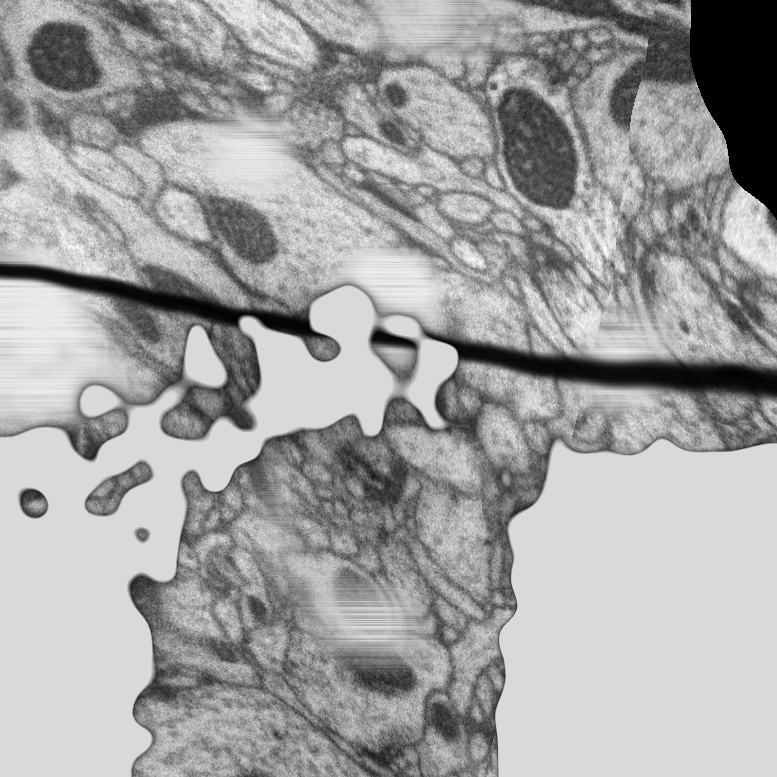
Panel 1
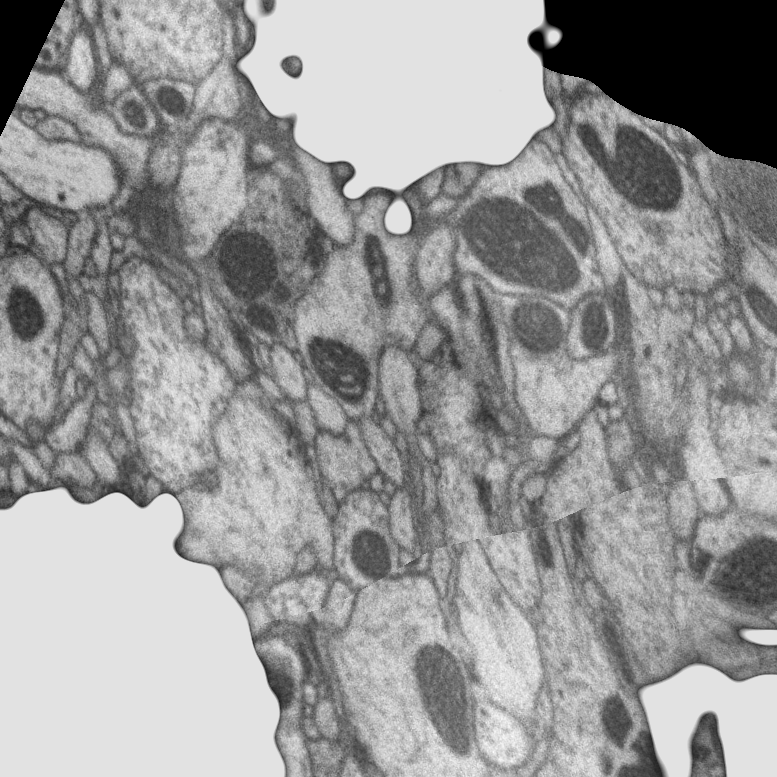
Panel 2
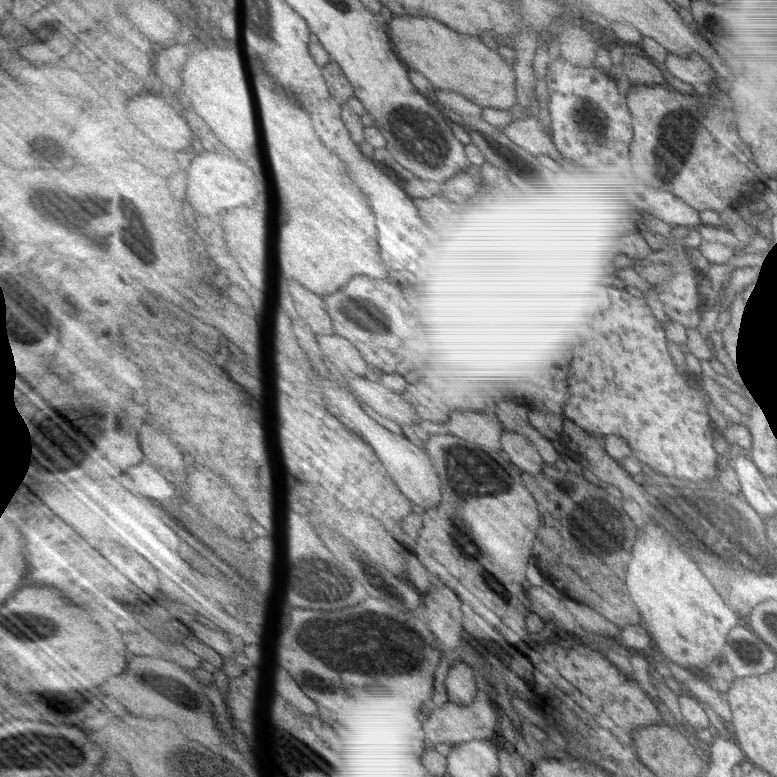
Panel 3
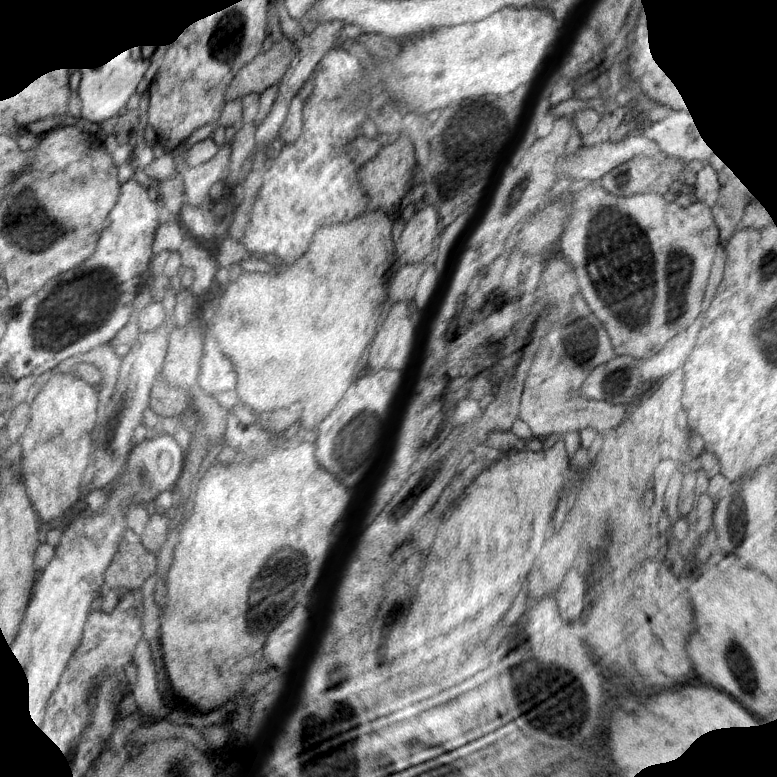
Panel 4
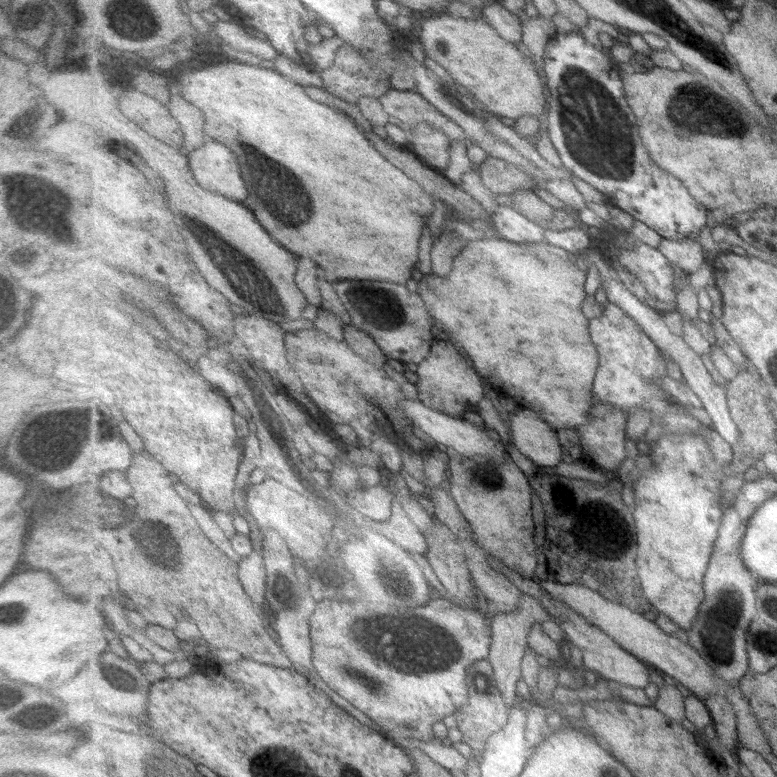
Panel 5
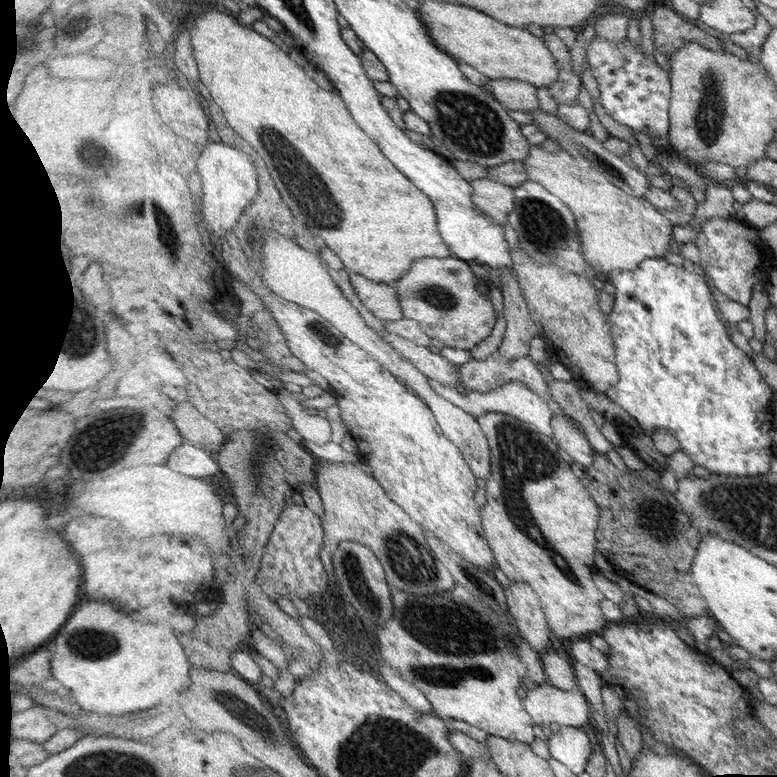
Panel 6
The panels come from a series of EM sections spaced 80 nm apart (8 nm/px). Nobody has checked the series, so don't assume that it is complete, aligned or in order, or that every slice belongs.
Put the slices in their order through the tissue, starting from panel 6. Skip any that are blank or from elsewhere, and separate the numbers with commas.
6, 3, 2, 4, 5, 1

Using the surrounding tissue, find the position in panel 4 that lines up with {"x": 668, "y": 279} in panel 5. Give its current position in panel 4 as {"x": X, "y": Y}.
{"x": 203, "y": 196}

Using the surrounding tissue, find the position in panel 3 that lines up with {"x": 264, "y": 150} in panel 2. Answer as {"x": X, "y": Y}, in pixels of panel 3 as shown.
{"x": 642, "y": 639}

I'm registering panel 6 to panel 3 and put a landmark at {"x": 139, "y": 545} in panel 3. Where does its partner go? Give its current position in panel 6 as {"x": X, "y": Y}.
{"x": 188, "y": 530}

